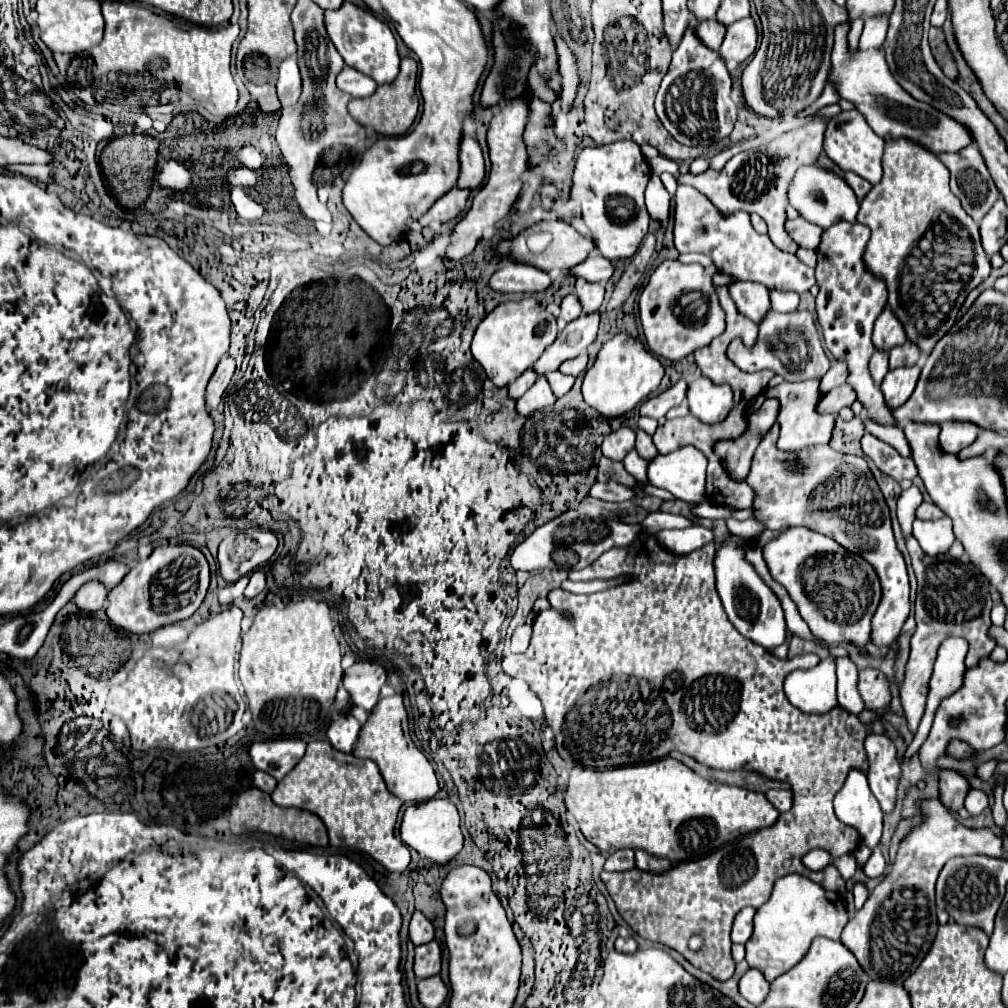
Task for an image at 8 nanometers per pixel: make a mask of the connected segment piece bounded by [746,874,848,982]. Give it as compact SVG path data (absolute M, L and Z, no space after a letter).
M788 874L776 882L770 900L756 910L754 934L746 942L746 962L750 968L760 970L768 982L772 982L804 958L816 936L840 940L846 922L846 906L838 894L826 892L810 878Z

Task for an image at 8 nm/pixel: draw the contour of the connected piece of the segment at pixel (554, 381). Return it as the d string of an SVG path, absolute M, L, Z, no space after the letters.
M560 370L548 372L548 374L546 374L546 378L548 378L548 382L550 382L550 386L552 386L552 392L556 394L556 398L564 396L564 394L574 386L574 382L576 382L576 378L574 378L574 376L562 374Z

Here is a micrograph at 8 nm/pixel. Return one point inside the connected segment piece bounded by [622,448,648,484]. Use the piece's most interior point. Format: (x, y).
(634, 464)

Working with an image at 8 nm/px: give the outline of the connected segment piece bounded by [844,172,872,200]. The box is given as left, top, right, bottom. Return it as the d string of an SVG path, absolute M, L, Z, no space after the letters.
M846 172L844 180L846 180L846 184L854 190L854 194L856 194L856 198L858 198L858 200L862 200L862 198L870 192L870 188L872 188L872 184L870 184L870 182L866 182L864 178L856 176L854 172Z

